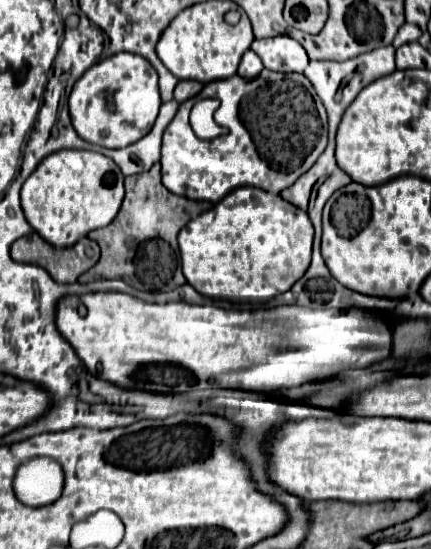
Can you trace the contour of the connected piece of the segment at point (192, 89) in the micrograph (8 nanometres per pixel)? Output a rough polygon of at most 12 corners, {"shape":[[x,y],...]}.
{"shape":[[179,81],[175,101],[193,99],[203,89],[199,81]]}

